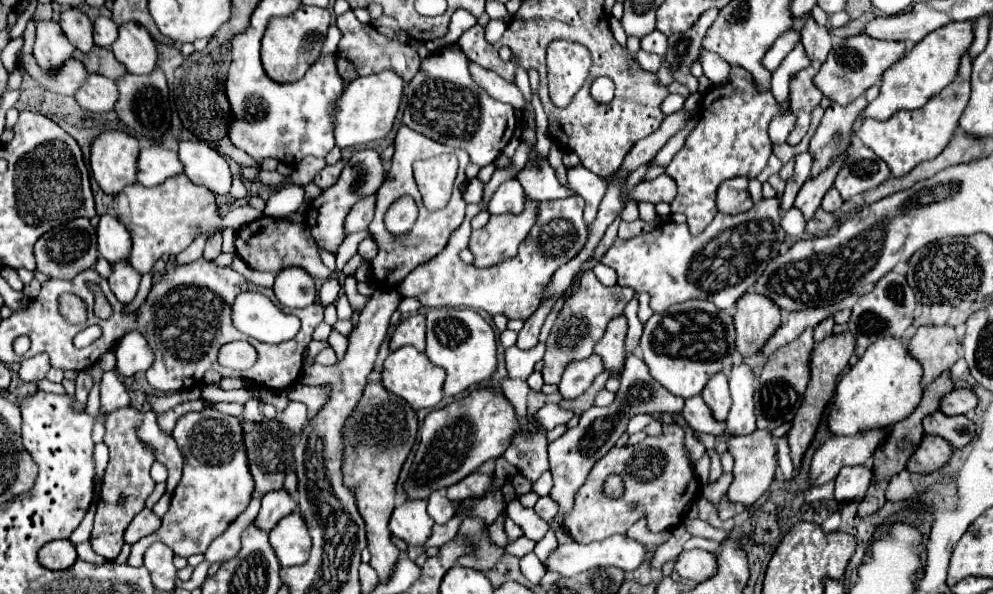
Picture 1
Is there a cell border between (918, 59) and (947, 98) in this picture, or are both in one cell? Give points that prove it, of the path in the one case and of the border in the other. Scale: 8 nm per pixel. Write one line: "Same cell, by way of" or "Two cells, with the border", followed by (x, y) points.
Two cells, with the border (892, 116), (901, 110), (914, 110), (924, 107), (934, 95), (937, 95), (944, 87), (950, 85), (958, 74), (962, 55), (967, 52)

